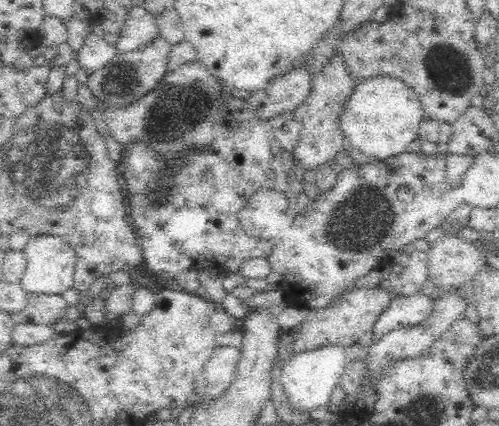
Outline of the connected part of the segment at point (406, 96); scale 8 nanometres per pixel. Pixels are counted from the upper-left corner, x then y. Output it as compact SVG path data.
M388 76L368 78L353 88L343 104L339 118L342 135L350 140L350 146L371 160L382 160L402 154L418 135L420 122L425 114L416 93L403 82Z

